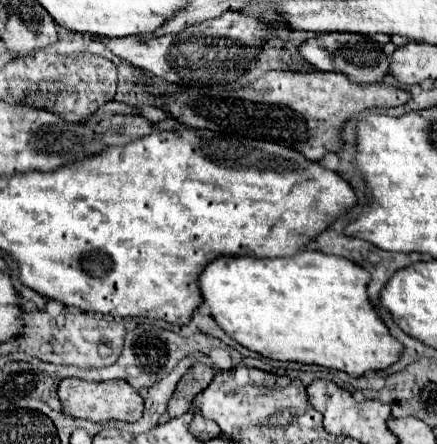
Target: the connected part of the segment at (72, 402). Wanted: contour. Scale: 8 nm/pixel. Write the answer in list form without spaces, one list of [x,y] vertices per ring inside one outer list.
[[[61,379],[59,383],[59,399],[63,403],[63,413],[75,419],[89,419],[95,423],[115,421],[139,421],[143,415],[143,397],[123,379],[101,381],[101,383],[87,383],[81,379]]]

